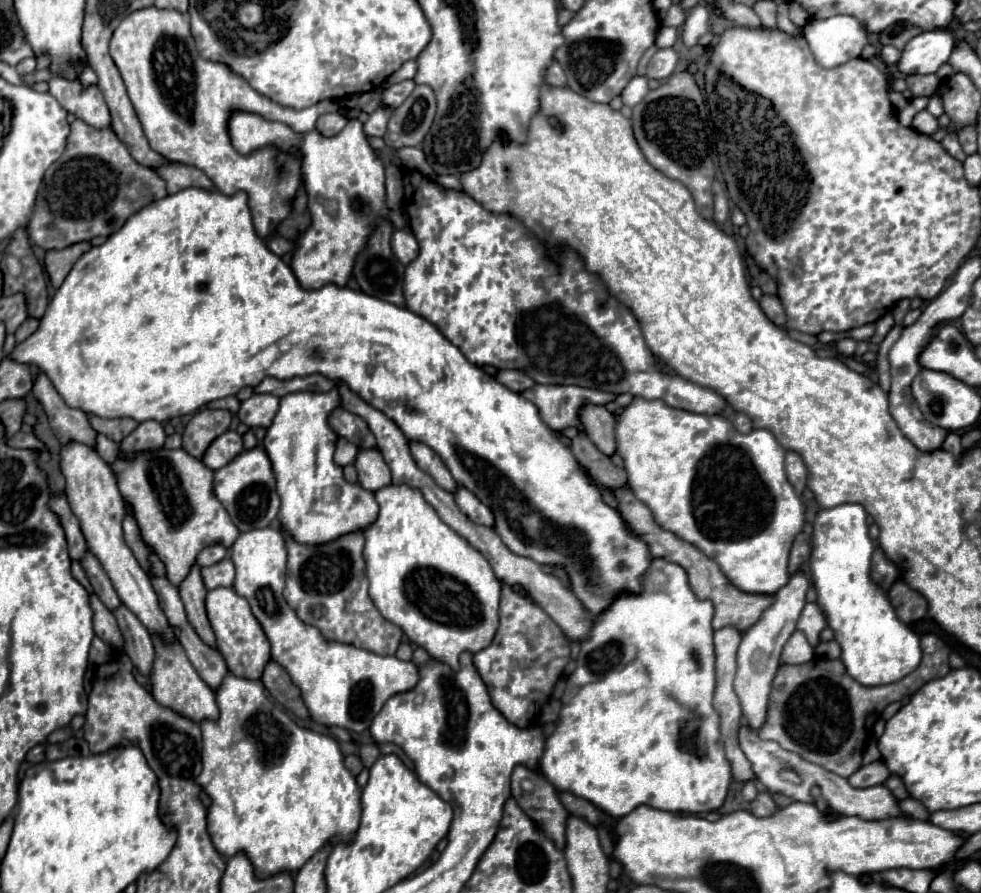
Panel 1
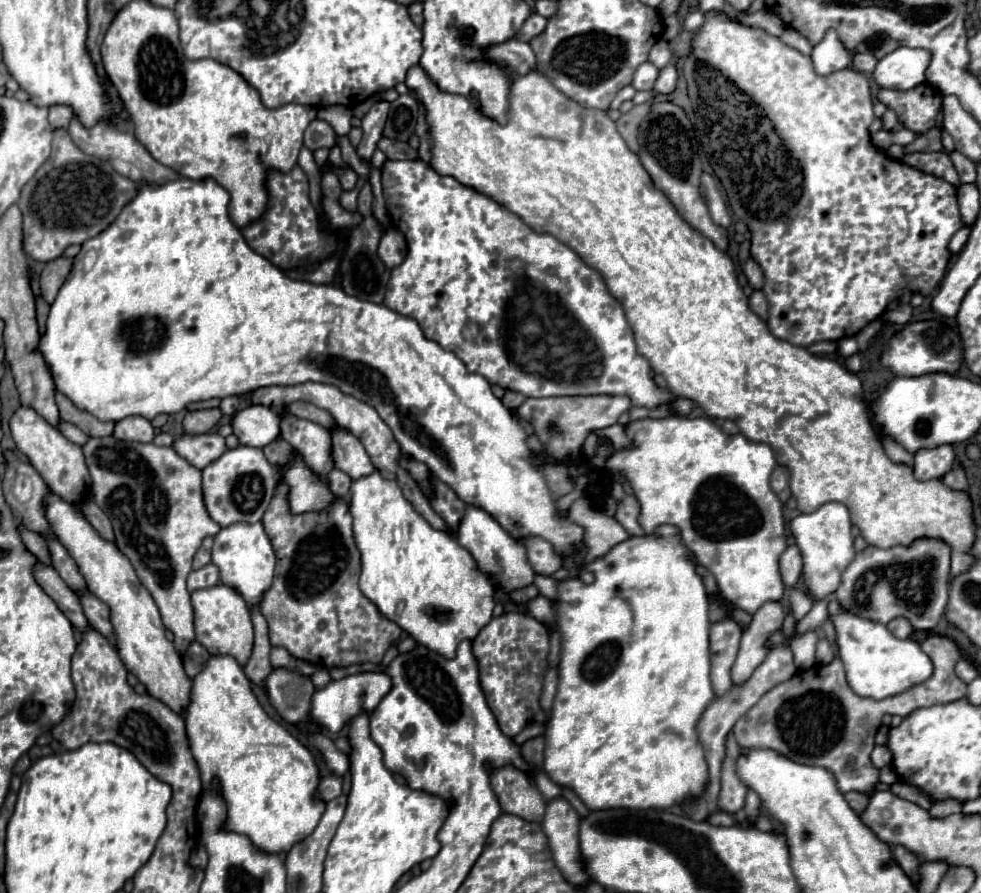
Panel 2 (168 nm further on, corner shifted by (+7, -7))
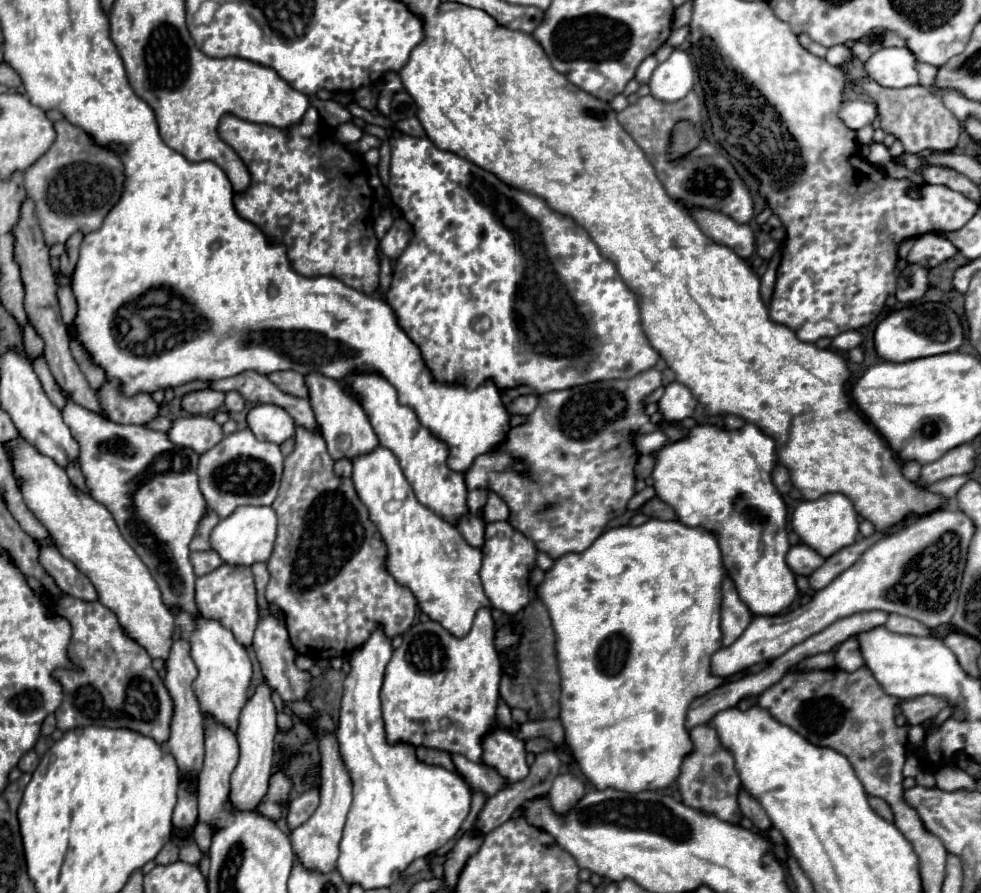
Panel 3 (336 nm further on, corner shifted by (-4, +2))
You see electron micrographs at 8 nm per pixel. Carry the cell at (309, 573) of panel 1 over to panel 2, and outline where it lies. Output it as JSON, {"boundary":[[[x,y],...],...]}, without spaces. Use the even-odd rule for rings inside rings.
{"boundary":[[[277,485],[275,497],[271,499],[271,505],[263,517],[263,527],[277,555],[273,585],[261,601],[261,613],[269,623],[271,645],[285,647],[297,659],[309,661],[313,665],[349,667],[353,663],[363,663],[363,661],[379,665],[391,643],[399,639],[401,629],[393,621],[385,619],[377,611],[377,607],[369,599],[365,599],[363,593],[359,591],[361,563],[359,563],[359,551],[353,541],[349,505],[343,499],[339,499],[323,513],[291,515],[287,503],[287,487]]]}

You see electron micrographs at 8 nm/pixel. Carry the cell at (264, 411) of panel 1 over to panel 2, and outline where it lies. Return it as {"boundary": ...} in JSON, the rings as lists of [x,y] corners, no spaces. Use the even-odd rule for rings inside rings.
{"boundary":[[[249,405],[235,413],[233,433],[241,445],[265,447],[279,437],[279,415],[265,405]]]}

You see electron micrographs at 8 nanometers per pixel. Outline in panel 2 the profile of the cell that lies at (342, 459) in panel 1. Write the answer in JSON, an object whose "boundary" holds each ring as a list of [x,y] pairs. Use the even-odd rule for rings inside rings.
{"boundary":[[[283,415],[281,417],[281,437],[293,445],[305,463],[319,475],[327,475],[333,465],[333,441],[331,433],[317,423]]]}

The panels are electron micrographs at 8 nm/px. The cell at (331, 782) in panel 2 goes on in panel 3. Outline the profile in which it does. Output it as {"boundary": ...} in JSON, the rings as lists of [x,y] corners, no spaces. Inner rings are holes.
{"boundary":[[[310,788],[302,796],[298,796],[296,800],[292,800],[288,804],[288,810],[286,810],[286,816],[284,816],[286,826],[290,830],[294,830],[300,824],[304,824],[308,820],[308,816],[312,816],[312,812],[316,810],[318,800],[320,800],[320,790],[318,788]]]}

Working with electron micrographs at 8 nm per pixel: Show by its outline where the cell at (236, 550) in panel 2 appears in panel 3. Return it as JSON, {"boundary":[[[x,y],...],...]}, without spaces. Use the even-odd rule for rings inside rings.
{"boundary":[[[270,506],[236,508],[232,516],[222,518],[220,524],[212,528],[212,550],[216,550],[226,564],[252,566],[254,562],[266,562],[272,554],[274,540],[276,540],[276,512]]]}

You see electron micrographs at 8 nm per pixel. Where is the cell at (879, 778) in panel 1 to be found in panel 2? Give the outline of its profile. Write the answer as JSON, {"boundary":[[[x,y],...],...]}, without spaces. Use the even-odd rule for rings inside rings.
{"boundary":[[[849,791],[845,793],[845,801],[849,803],[849,807],[855,811],[855,813],[861,813],[865,807],[867,807],[867,793],[857,793],[857,791]]]}

